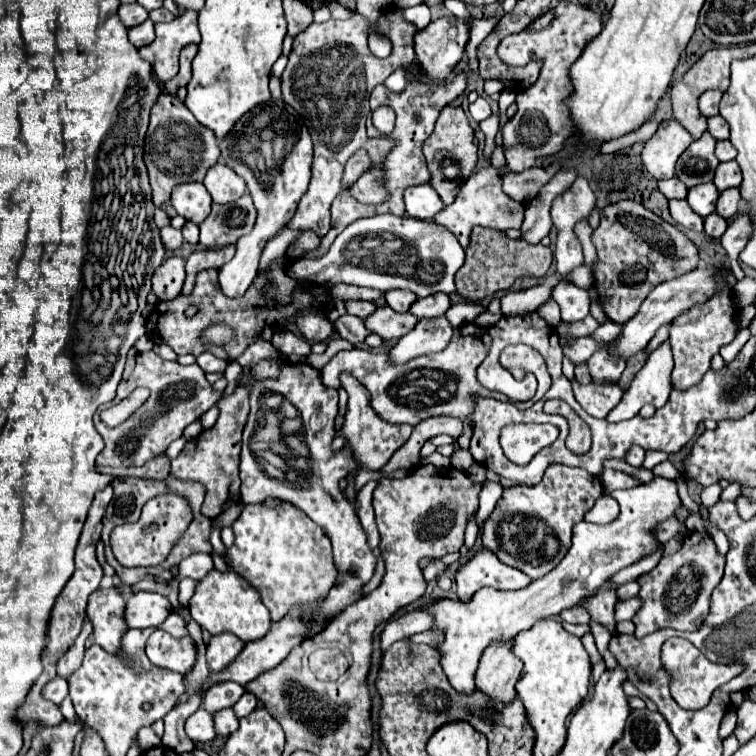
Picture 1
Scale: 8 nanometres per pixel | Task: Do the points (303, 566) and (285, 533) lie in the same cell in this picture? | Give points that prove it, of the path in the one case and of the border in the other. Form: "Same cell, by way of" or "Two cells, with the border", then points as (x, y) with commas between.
Same cell, by way of (284, 557)

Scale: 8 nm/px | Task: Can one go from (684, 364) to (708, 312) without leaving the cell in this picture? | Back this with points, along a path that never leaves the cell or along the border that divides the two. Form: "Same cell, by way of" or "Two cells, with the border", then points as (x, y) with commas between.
Same cell, by way of (691, 340)

